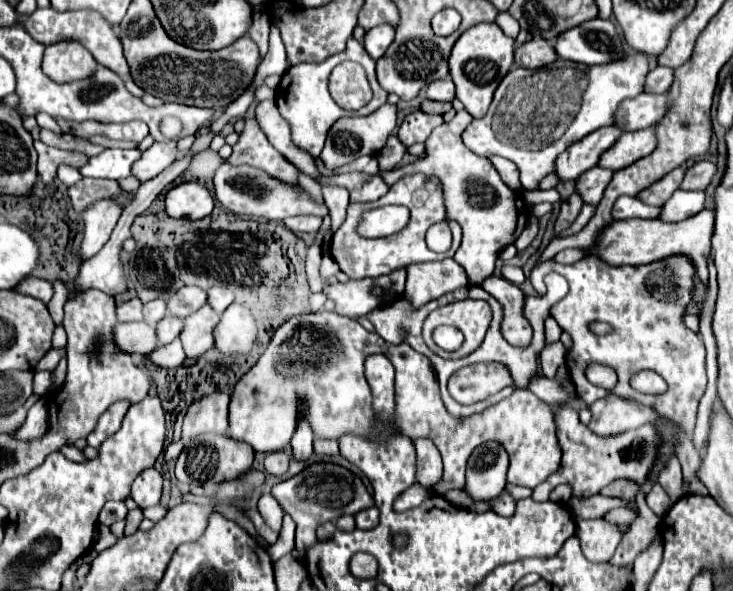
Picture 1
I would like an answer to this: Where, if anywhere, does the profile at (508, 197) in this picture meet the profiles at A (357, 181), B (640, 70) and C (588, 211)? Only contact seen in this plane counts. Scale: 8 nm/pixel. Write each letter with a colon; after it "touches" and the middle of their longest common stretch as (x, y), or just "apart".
A: touches (384, 180)
B: touches (465, 144)
C: apart

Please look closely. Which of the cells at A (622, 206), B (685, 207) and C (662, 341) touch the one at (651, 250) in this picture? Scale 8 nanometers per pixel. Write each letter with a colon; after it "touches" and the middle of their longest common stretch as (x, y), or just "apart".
A: touches (636, 218)
B: touches (682, 219)
C: touches (646, 263)

